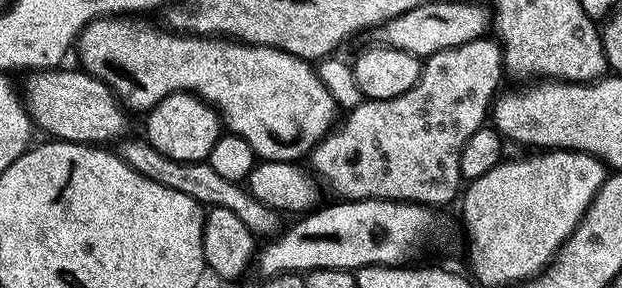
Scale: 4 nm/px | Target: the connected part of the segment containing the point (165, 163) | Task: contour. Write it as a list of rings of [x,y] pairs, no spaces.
[[[125,136],[120,139],[119,153],[121,159],[127,165],[135,168],[135,172],[139,172],[139,176],[147,176],[147,180],[155,180],[155,184],[163,184],[163,188],[172,188],[175,192],[183,192],[202,206],[209,208],[223,207],[231,210],[256,237],[269,238],[278,233],[281,226],[278,211],[256,200],[255,197],[249,194],[244,185],[224,179],[219,172],[215,172],[211,168],[208,161],[184,162],[183,160],[171,160],[171,156],[163,156],[163,152],[151,148],[151,144],[145,141],[144,137],[129,137]]]

